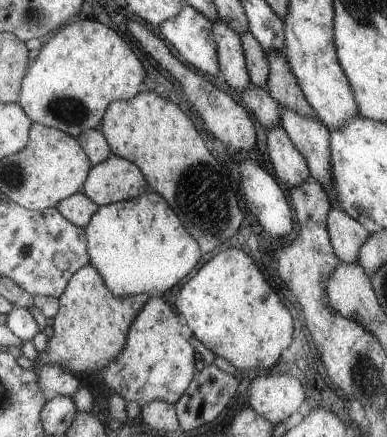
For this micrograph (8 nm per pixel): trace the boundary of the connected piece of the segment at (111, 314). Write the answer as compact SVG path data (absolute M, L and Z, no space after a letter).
M88 264L80 268L70 278L66 290L58 299L59 310L54 316L54 326L49 330L48 349L46 352L38 353L35 362L41 361L48 365L60 366L66 371L74 372L74 374L80 374L80 372L84 374L84 372L104 369L124 349L131 323L150 296L148 293L143 293L125 298L116 297L105 286L94 266Z

